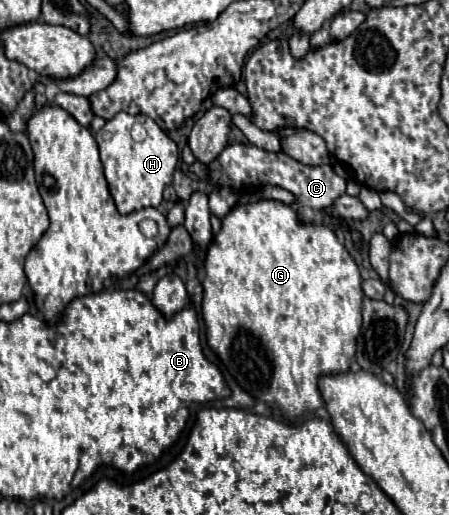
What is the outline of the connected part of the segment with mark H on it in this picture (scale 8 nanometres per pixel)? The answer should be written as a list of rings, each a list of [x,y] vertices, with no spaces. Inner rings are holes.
[[[117,113],[113,119],[109,119],[105,127],[95,133],[95,139],[101,151],[101,163],[117,211],[121,215],[127,215],[137,209],[157,207],[163,199],[163,189],[173,181],[173,171],[179,161],[177,143],[151,117],[129,113]],[[133,123],[141,123],[145,127],[147,137],[143,141],[131,139]]]

